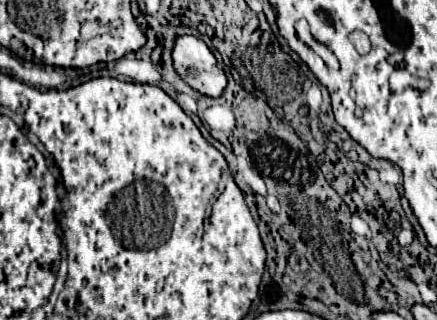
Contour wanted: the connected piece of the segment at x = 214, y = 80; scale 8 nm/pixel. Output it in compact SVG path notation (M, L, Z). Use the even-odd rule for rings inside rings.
M180 36L176 40L174 68L184 82L208 98L220 98L228 86L228 76L200 38Z

